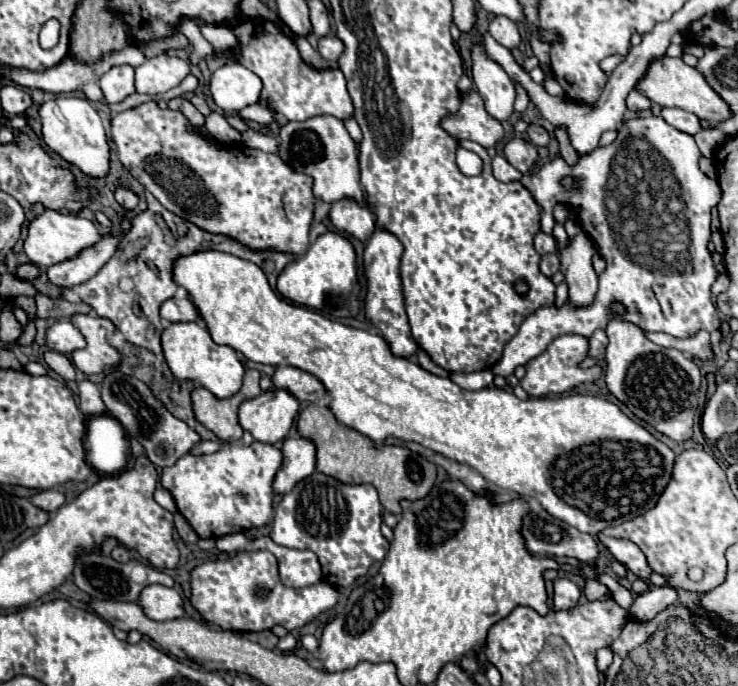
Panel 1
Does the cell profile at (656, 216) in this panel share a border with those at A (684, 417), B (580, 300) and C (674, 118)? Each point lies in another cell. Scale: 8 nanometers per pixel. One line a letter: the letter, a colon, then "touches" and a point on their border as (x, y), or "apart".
A: touches (631, 322)
B: touches (592, 301)
C: touches (674, 126)

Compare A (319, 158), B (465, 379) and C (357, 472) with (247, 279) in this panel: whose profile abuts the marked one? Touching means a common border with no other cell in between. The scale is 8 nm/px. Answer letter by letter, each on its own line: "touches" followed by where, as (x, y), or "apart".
A: apart
B: touches (466, 388)
C: touches (352, 427)

